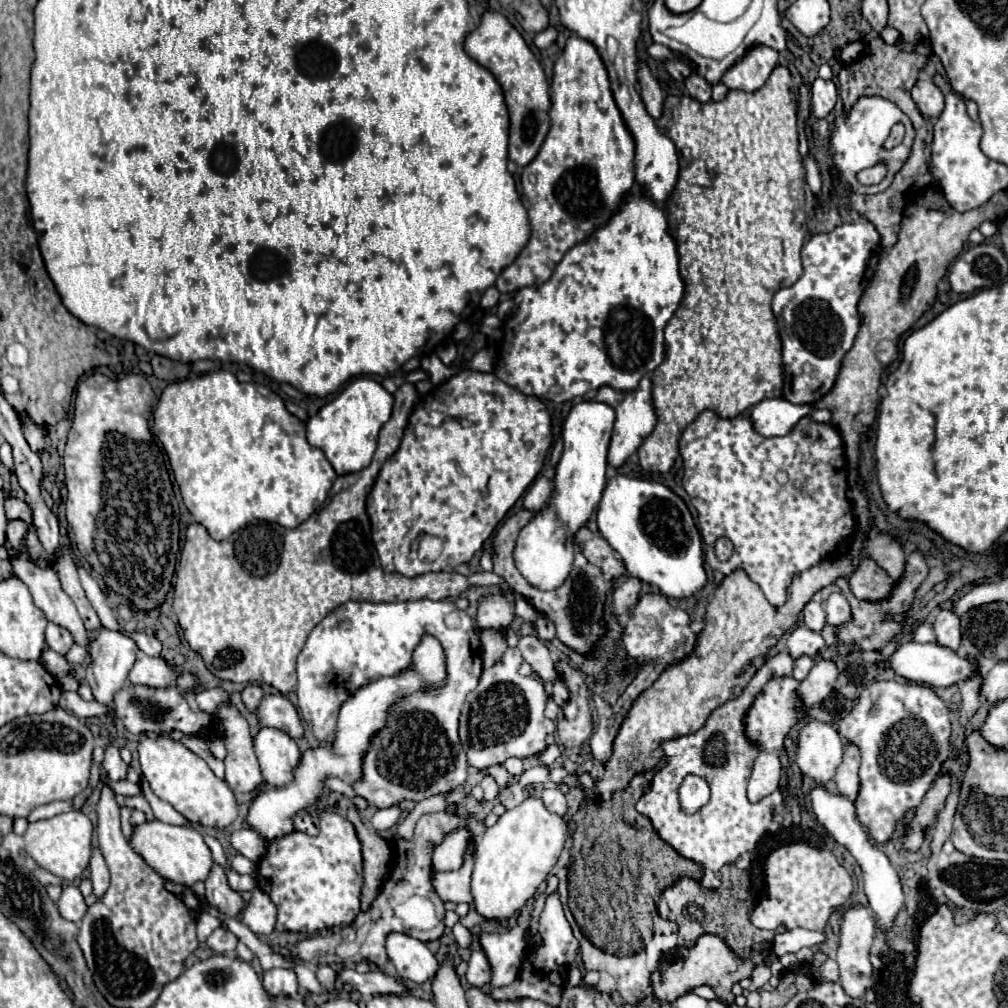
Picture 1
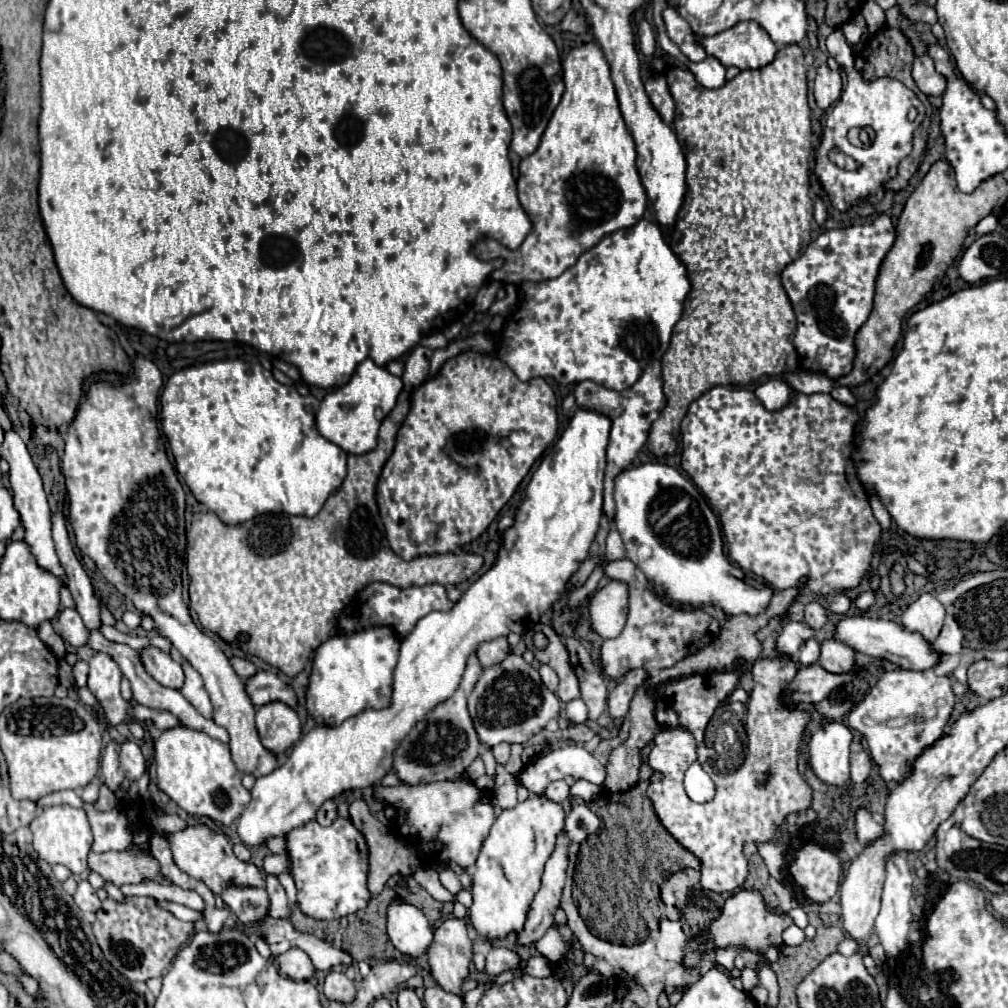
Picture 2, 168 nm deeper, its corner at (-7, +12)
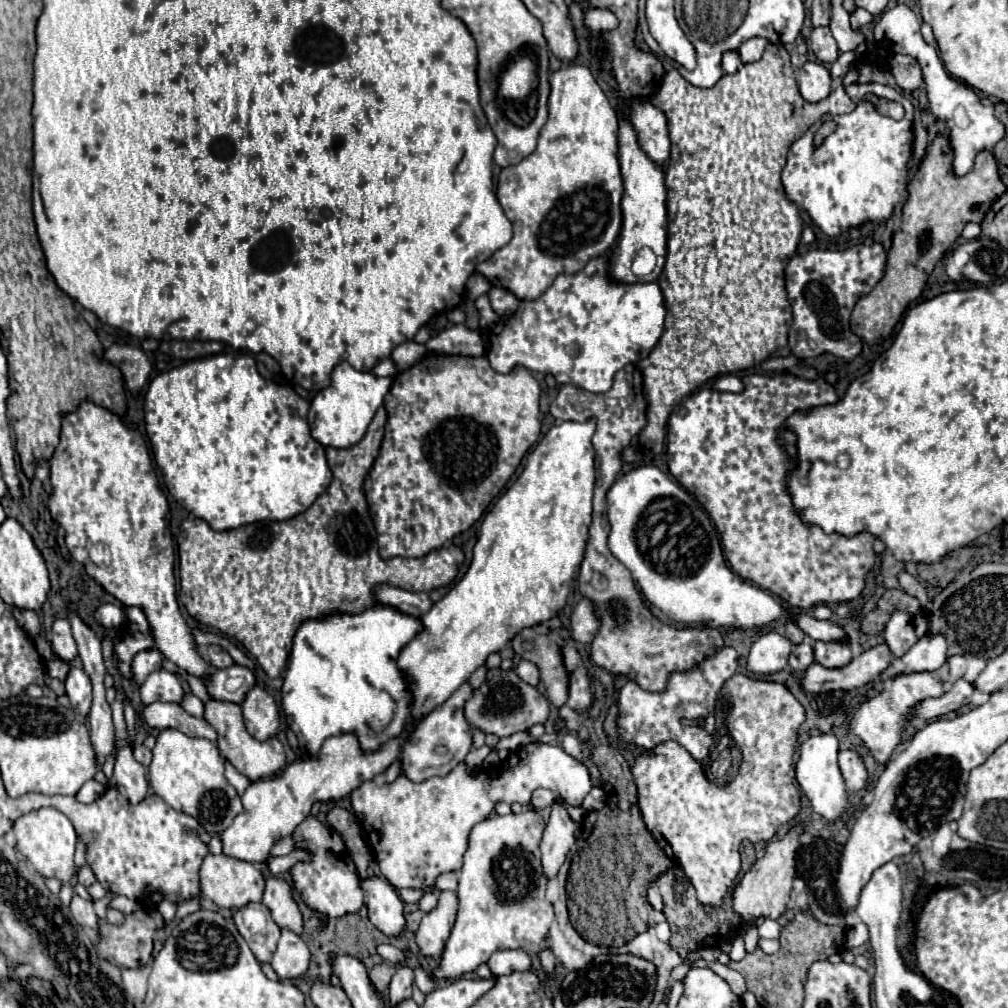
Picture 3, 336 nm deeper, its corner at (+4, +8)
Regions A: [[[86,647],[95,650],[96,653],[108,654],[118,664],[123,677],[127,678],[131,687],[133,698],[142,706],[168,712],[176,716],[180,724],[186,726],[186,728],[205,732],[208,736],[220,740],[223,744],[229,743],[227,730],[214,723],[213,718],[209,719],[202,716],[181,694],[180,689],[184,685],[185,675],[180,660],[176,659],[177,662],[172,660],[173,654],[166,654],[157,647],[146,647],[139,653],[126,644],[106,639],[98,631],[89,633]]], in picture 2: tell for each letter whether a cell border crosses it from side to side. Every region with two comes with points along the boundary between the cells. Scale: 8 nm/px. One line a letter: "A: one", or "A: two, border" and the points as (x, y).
A: two, border (139, 653), (140, 662), (149, 675), (160, 684), (179, 690)

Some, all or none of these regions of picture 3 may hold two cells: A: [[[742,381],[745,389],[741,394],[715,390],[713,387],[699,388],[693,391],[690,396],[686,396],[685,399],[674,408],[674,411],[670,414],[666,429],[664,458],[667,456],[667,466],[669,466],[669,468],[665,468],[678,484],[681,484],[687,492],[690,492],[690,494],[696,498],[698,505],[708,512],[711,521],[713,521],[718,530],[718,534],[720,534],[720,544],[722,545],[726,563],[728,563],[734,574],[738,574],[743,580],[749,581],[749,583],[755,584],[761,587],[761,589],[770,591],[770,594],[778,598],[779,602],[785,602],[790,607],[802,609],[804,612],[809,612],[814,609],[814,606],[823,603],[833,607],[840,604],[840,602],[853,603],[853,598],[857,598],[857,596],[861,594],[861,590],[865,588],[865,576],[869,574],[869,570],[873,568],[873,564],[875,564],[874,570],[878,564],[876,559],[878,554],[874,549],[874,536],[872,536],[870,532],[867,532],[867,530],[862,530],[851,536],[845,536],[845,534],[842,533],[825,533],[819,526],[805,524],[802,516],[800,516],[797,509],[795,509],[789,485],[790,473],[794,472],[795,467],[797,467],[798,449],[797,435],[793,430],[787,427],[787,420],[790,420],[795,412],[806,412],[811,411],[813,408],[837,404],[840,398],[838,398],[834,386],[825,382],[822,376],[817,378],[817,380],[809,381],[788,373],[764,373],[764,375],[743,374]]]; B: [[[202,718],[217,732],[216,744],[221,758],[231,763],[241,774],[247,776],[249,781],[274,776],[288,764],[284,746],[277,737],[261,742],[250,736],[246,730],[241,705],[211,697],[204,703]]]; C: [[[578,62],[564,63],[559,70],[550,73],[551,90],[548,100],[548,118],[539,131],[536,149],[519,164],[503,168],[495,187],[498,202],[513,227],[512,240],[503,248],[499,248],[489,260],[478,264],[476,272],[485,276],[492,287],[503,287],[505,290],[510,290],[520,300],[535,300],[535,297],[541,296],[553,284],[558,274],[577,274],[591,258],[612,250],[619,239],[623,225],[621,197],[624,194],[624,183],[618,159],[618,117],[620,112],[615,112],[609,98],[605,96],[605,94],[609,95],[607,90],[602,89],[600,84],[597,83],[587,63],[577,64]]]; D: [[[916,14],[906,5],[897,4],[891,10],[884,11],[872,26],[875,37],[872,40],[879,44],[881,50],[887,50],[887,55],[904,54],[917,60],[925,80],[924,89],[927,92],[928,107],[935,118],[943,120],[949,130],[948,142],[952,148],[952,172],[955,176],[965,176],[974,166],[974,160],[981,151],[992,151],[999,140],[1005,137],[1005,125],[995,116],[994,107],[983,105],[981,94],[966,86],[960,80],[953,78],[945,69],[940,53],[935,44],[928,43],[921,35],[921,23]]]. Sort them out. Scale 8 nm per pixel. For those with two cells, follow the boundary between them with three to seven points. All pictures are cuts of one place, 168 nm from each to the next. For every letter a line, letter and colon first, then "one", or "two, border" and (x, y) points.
A: one
B: one
C: one
D: one

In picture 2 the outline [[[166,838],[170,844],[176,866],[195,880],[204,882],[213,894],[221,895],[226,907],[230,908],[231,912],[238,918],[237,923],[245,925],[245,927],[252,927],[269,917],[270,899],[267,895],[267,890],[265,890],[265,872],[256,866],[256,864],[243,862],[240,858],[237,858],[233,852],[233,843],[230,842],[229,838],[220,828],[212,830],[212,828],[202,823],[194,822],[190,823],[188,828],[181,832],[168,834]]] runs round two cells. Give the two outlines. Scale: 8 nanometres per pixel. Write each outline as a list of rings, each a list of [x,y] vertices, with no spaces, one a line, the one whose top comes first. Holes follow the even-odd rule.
[[[190,823],[188,828],[166,836],[176,866],[195,880],[201,880],[213,892],[222,895],[227,885],[237,885],[243,888],[265,888],[265,872],[252,862],[243,862],[235,856],[233,843],[219,828],[212,830],[202,823]]]
[[[227,885],[221,896],[226,907],[238,918],[237,923],[245,927],[255,926],[269,917],[270,899],[265,888]]]

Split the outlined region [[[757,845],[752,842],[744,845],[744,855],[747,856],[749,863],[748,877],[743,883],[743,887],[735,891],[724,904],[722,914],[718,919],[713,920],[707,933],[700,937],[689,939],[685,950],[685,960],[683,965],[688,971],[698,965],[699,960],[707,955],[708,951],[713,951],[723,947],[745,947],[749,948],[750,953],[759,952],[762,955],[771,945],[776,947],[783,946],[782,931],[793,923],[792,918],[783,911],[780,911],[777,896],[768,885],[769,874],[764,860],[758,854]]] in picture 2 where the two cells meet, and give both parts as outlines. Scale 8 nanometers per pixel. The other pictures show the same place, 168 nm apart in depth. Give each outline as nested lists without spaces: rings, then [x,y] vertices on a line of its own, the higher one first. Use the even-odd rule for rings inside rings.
[[[752,842],[744,845],[744,855],[747,856],[749,863],[748,877],[743,883],[743,889],[757,889],[759,893],[763,894],[765,903],[773,909],[779,908],[779,902],[777,896],[774,895],[773,890],[768,885],[769,874],[764,860],[758,854],[757,845]]]
[[[740,888],[726,900],[721,916],[713,920],[707,933],[689,939],[682,966],[690,971],[698,965],[699,960],[703,959],[708,951],[729,946],[749,948],[750,953],[759,952],[759,955],[762,955],[771,945],[783,946],[782,931],[792,923],[793,920],[788,914],[769,907],[765,903],[763,894],[757,889]]]

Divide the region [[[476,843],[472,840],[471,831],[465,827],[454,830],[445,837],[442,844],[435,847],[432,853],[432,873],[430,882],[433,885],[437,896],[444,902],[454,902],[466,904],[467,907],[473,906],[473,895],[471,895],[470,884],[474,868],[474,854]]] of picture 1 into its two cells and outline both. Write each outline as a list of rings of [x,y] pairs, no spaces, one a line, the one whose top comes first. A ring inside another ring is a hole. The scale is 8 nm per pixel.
[[[467,827],[448,834],[432,853],[432,869],[440,871],[459,869],[463,864],[466,844],[470,841],[472,833]]]
[[[468,842],[464,851],[463,864],[459,869],[451,871],[440,871],[432,869],[430,882],[437,896],[444,902],[454,902],[473,906],[473,895],[471,895],[470,884],[474,868],[474,854],[476,843]]]

